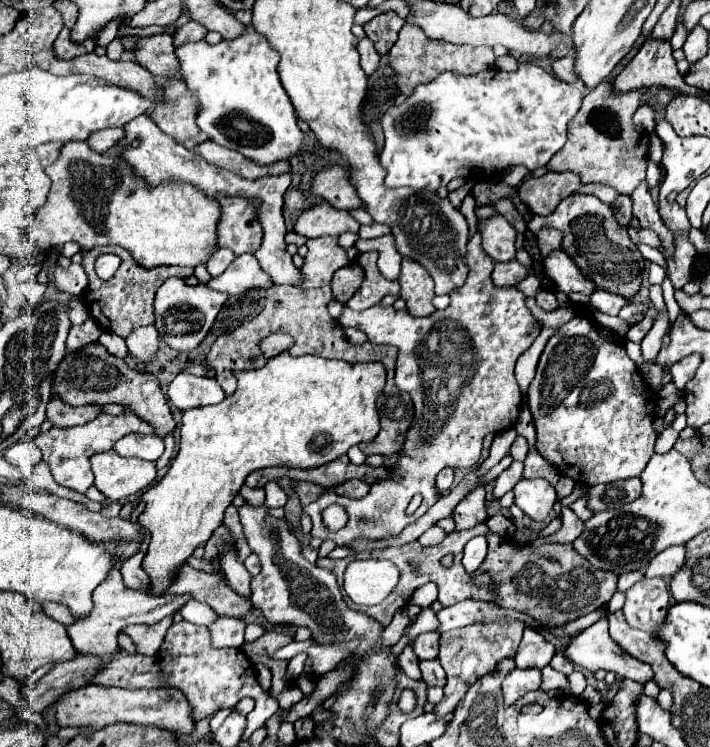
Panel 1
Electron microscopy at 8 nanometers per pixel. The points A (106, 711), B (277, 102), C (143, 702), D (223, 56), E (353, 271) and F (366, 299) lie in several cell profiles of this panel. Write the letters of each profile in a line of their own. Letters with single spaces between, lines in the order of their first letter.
A C
B D
E
F

